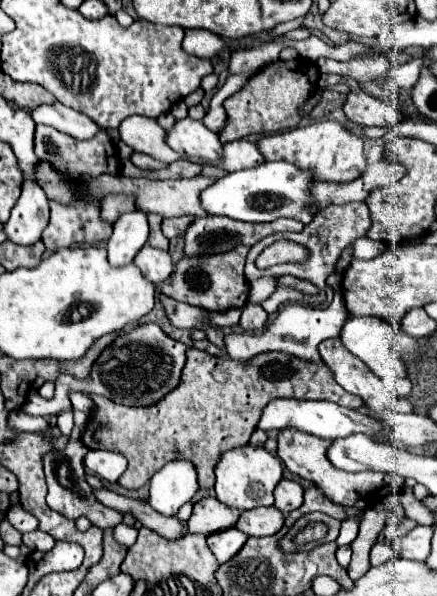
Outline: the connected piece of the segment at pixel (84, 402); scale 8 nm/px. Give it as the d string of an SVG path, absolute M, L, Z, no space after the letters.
M73 391L73 393L69 393L69 395L71 395L71 397L69 397L69 401L71 401L73 409L85 411L87 415L93 411L93 401L91 401L87 395L83 395L83 393L77 393L77 391Z

